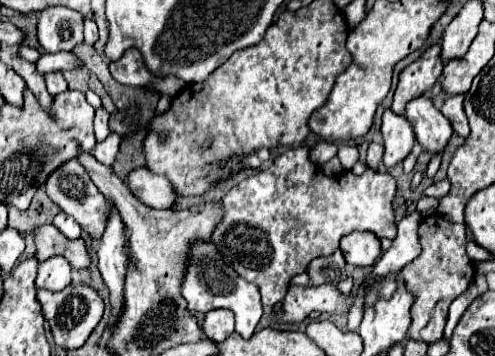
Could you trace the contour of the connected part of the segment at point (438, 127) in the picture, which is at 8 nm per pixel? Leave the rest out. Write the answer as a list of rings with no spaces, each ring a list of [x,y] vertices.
[[[421,94],[409,100],[405,106],[405,118],[411,122],[415,138],[423,150],[431,154],[443,152],[453,134],[453,128],[451,122],[441,114],[441,110],[433,106],[429,96]]]

